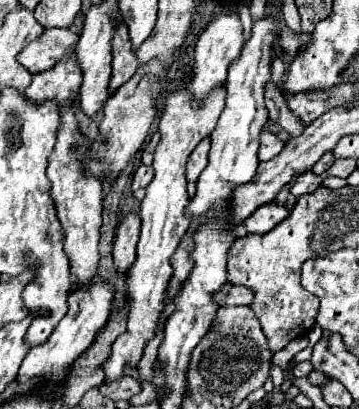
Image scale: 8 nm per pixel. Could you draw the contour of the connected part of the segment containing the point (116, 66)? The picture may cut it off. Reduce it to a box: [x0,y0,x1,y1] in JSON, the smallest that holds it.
[109,22,139,92]

